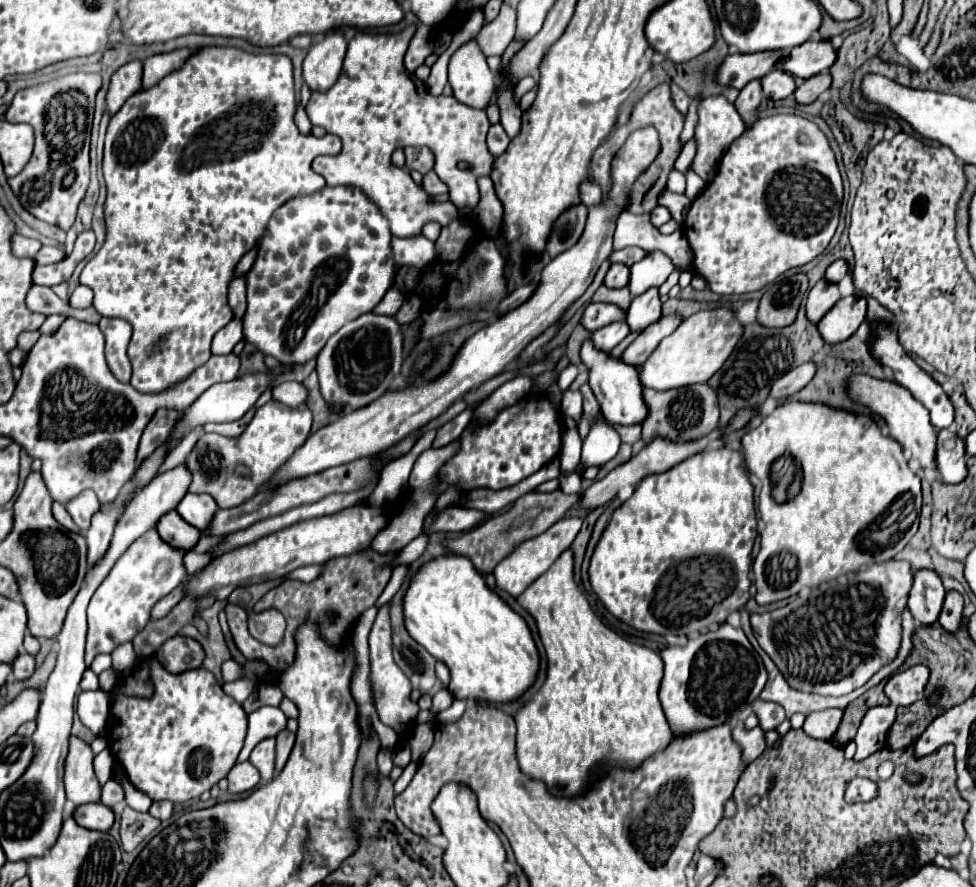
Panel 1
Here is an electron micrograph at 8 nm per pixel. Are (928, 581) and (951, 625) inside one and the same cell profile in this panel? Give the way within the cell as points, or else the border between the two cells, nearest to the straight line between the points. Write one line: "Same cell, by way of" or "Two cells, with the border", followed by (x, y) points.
Two cells, with the border (937, 622), (939, 612), (942, 610), (943, 600), (945, 599), (946, 591)

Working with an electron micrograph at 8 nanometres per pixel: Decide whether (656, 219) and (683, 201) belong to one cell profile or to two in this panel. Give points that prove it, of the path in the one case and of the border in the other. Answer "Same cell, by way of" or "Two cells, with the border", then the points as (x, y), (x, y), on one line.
Two cells, with the border (659, 204), (663, 205), (664, 207), (667, 207), (671, 211), (673, 219)

